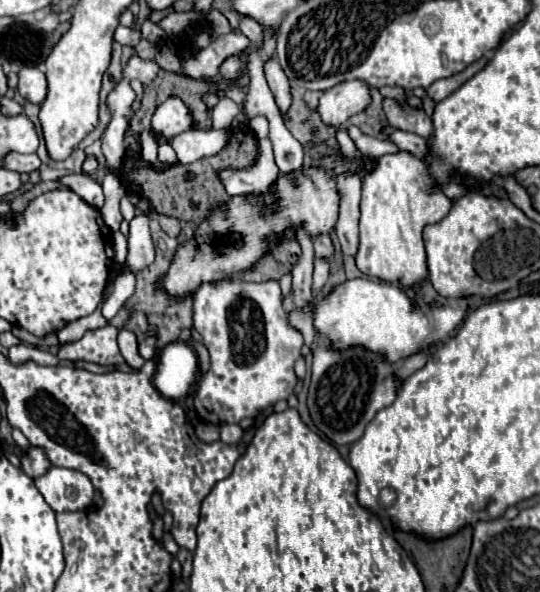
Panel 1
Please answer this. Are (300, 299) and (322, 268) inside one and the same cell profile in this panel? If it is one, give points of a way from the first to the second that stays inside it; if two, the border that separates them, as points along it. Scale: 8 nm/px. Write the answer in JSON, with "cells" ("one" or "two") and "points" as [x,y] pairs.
{"cells":"two","points":[[313,299],[312,278],[314,273],[314,258],[316,258]]}

